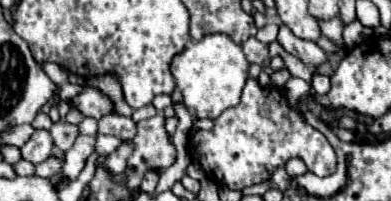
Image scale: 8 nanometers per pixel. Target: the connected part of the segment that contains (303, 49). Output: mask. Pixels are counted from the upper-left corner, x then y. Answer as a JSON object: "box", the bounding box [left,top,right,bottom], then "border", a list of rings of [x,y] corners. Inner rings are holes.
{"box":[277,24,327,66],"border":[[[285,24],[279,26],[279,36],[277,42],[293,56],[297,56],[303,64],[307,66],[321,66],[327,60],[327,54],[315,44],[315,42],[307,42],[303,38],[297,38]]]}

